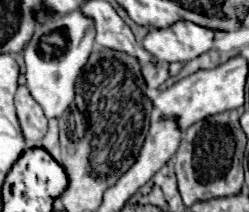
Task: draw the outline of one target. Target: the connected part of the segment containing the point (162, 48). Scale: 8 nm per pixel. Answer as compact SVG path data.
M178 20L168 28L154 28L142 40L144 48L160 62L188 62L212 48L214 30L188 20Z

